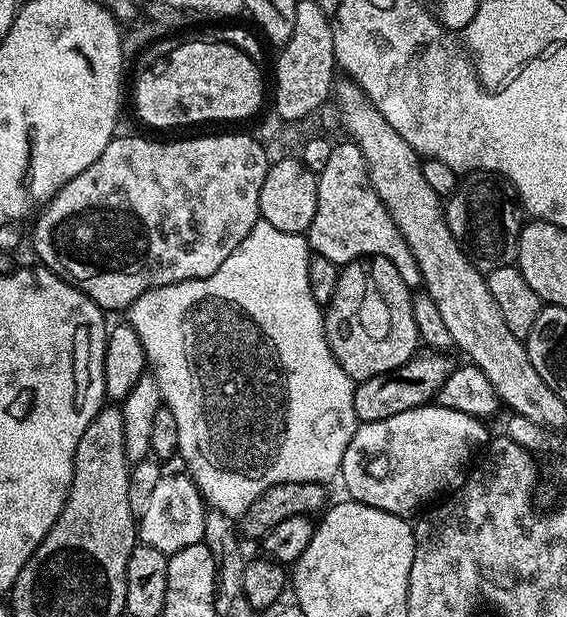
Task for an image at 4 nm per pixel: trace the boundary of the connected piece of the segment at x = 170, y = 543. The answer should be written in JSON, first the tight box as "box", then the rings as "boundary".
{"box":[138,474,206,555],"boundary":[[[164,474],[157,481],[157,486],[153,487],[148,507],[139,515],[138,540],[168,555],[183,550],[185,547],[200,544],[204,535],[206,512],[206,501],[188,474]]]}

